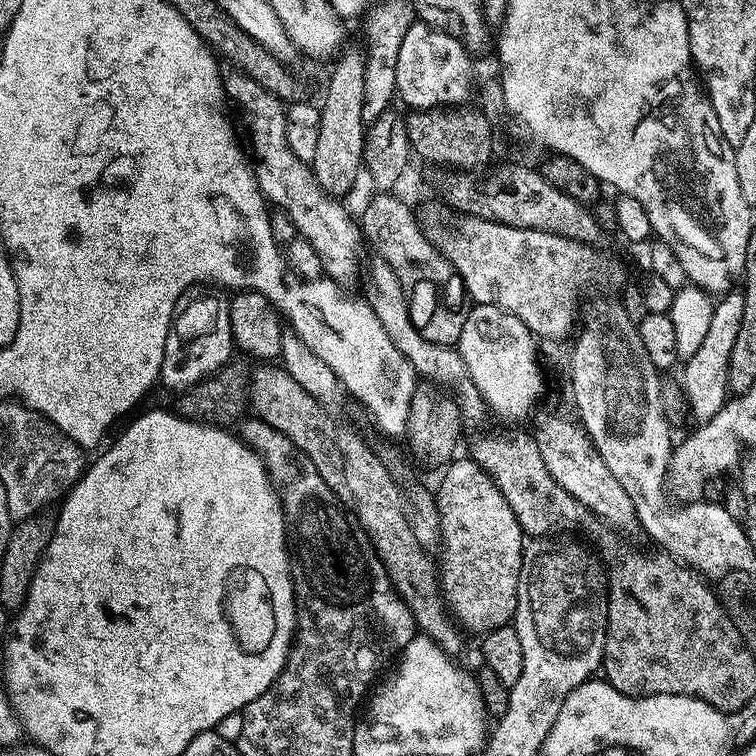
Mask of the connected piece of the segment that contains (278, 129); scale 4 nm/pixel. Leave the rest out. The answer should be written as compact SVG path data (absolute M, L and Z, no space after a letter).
M236 74L231 79L231 91L233 94L233 98L235 103L239 105L242 109L244 107L244 112L248 115L248 132L252 135L252 148L250 144L250 152L251 155L254 157L254 167L256 170L256 181L258 182L258 186L260 187L260 192L264 196L265 201L269 205L275 206L277 208L282 209L285 211L286 214L290 216L293 220L293 224L296 227L296 231L298 233L299 239L305 240L306 242L310 242L310 246L314 246L314 250L318 253L318 258L322 258L322 266L324 267L324 276L327 277L329 280L333 280L335 284L341 286L349 286L348 284L352 284L355 282L356 279L360 276L360 271L365 271L366 268L366 260L364 264L364 248L366 252L366 241L364 238L364 233L362 231L361 225L358 223L357 217L356 220L354 217L351 216L350 213L347 212L346 209L343 208L341 201L337 199L337 197L332 196L326 190L322 190L322 186L318 182L318 178L312 172L311 163L305 157L299 156L298 154L294 154L294 150L292 149L293 141L290 141L286 138L286 126L290 123L290 116L287 116L284 113L285 105L277 98L274 94L270 94L266 89L262 86L258 86L258 82L254 82L249 76L245 76L243 74Z

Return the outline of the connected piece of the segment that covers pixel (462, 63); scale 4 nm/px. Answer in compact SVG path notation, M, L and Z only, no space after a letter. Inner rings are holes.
M413 22L410 30L406 30L406 38L402 38L402 46L398 49L398 74L396 75L396 90L399 99L405 100L412 110L427 110L429 108L461 105L472 88L473 57L464 48L462 42L456 41L450 34L428 24Z

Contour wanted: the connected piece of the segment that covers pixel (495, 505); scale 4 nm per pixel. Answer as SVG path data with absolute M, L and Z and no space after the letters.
M470 458L460 459L443 469L440 488L435 489L440 511L438 579L452 619L461 629L483 634L513 623L526 534L490 474Z

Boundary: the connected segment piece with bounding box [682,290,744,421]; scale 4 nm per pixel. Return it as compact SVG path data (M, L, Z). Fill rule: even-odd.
M732 290L721 295L715 301L710 327L708 327L702 346L698 346L694 358L683 361L684 396L688 399L693 414L700 416L701 421L714 418L718 414L718 410L722 410L725 400L729 399L728 367L730 366L730 354L734 350L734 341L738 338L738 326L742 326L743 302L744 293L740 290L736 290L736 292Z

